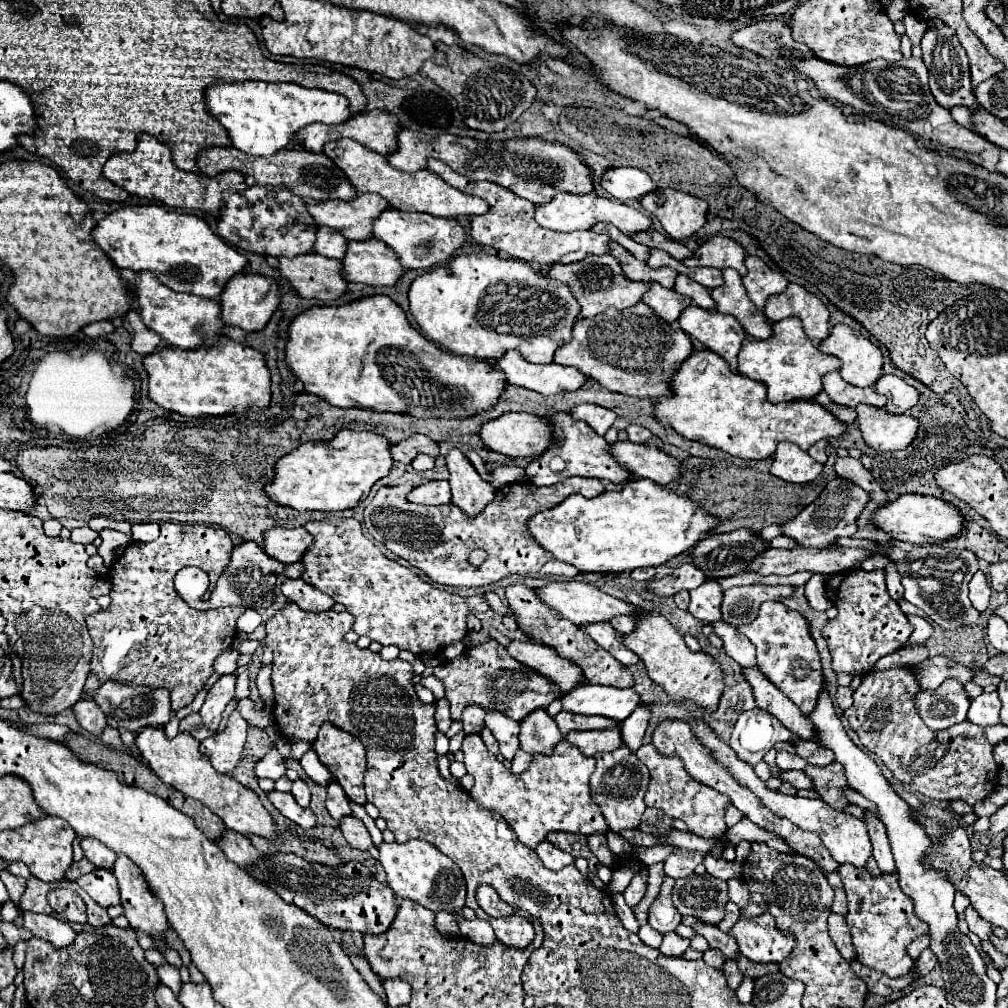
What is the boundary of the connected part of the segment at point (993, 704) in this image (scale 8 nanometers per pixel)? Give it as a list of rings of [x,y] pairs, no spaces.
[[[997,691],[983,693],[983,695],[975,697],[975,699],[971,699],[971,707],[969,707],[967,719],[971,723],[981,725],[981,727],[997,725],[999,723],[999,709],[1001,709],[1001,701],[999,701]]]

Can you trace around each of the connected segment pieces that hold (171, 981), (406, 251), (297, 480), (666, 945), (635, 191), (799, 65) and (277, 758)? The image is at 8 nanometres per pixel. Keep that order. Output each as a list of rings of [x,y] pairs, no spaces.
[[[161,965],[161,967],[157,967],[157,973],[159,973],[163,985],[167,985],[175,995],[181,993],[181,977],[179,977],[179,969],[175,969],[173,965]]]
[[[385,209],[373,221],[373,237],[381,239],[399,257],[403,269],[427,271],[447,261],[465,241],[465,231],[455,219],[435,217],[429,213],[403,213],[397,209]]]
[[[343,429],[327,443],[303,443],[275,463],[275,477],[265,485],[265,495],[277,505],[297,511],[343,511],[359,505],[373,483],[391,469],[389,441],[375,433]]]
[[[669,931],[663,935],[663,943],[661,943],[659,951],[667,957],[681,957],[687,947],[689,947],[689,939],[677,935],[675,931]]]
[[[619,167],[619,169],[607,169],[601,179],[601,187],[617,201],[625,199],[639,199],[645,193],[655,189],[655,183],[651,177],[633,167]]]
[[[779,19],[759,21],[757,25],[747,25],[743,29],[737,29],[731,33],[731,41],[741,49],[755,51],[761,57],[773,59],[773,63],[785,71],[795,71],[799,75],[809,77],[823,95],[837,99],[839,103],[849,105],[857,111],[863,111],[871,119],[905,129],[915,137],[921,137],[925,141],[937,141],[945,147],[961,149],[965,153],[977,153],[977,155],[981,155],[987,149],[999,149],[997,145],[985,141],[981,135],[955,123],[951,113],[941,105],[937,105],[937,101],[929,91],[927,69],[921,59],[911,57],[895,63],[889,63],[885,59],[875,59],[857,69],[835,65],[819,59],[805,43],[795,41],[791,35],[791,29]]]
[[[271,749],[257,765],[255,765],[255,775],[257,777],[269,777],[269,779],[279,779],[285,775],[285,763],[283,757],[277,753],[277,749]]]

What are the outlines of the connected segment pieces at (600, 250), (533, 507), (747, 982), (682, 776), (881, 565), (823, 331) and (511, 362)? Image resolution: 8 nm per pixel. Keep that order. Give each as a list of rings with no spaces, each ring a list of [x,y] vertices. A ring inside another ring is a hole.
[[[427,159],[427,169],[435,175],[439,175],[443,181],[447,181],[451,187],[461,189],[463,193],[469,195],[477,195],[481,199],[485,199],[489,203],[489,211],[483,215],[475,215],[471,217],[471,237],[475,239],[475,243],[479,245],[489,245],[497,251],[505,251],[507,255],[511,255],[513,259],[521,259],[521,261],[537,261],[541,265],[553,265],[553,263],[573,263],[573,261],[581,261],[587,253],[593,255],[603,255],[609,253],[607,243],[609,239],[601,233],[595,231],[573,231],[573,233],[559,233],[559,231],[551,231],[551,229],[543,229],[541,225],[537,225],[537,221],[533,221],[533,209],[535,205],[521,199],[519,195],[515,195],[513,191],[497,185],[497,183],[489,183],[489,181],[469,181],[467,177],[455,173],[453,169],[449,169],[449,165],[437,161],[437,159]]]
[[[569,477],[569,479],[565,479],[561,483],[555,483],[555,485],[549,485],[549,487],[537,487],[531,481],[529,483],[527,481],[509,483],[501,489],[497,489],[495,499],[479,515],[469,517],[465,511],[461,511],[453,503],[447,503],[447,505],[415,505],[415,503],[409,503],[407,493],[413,487],[415,485],[411,485],[411,483],[381,487],[375,493],[373,501],[365,507],[365,529],[369,531],[369,535],[377,543],[385,545],[389,551],[393,551],[397,557],[405,559],[409,565],[421,569],[431,581],[441,583],[441,585],[459,585],[459,587],[487,587],[491,583],[501,581],[507,575],[513,575],[513,573],[523,575],[523,577],[547,577],[547,575],[575,577],[579,573],[577,569],[557,561],[551,553],[541,549],[541,545],[537,545],[537,541],[533,541],[529,531],[525,529],[525,521],[533,513],[537,513],[537,509],[551,509],[553,505],[557,505],[565,497],[569,497],[571,493],[581,493],[583,497],[595,497],[595,495],[601,495],[605,491],[601,481],[591,479],[591,477]],[[475,549],[483,549],[487,553],[485,563],[479,565],[479,567],[469,563],[469,555]]]
[[[743,979],[743,983],[739,985],[739,989],[735,991],[737,993],[737,997],[739,997],[739,1001],[741,1003],[751,1003],[751,993],[753,993],[753,981],[751,979]]]
[[[643,745],[637,751],[637,757],[649,767],[649,773],[651,773],[651,781],[649,781],[649,787],[647,787],[647,793],[645,793],[645,805],[647,807],[657,807],[657,809],[665,811],[669,817],[683,819],[691,833],[695,833],[703,839],[713,839],[715,847],[709,853],[715,859],[723,859],[723,851],[725,851],[723,837],[727,833],[725,809],[731,805],[729,797],[725,797],[719,791],[711,789],[709,785],[703,785],[703,783],[695,781],[693,777],[689,777],[687,771],[683,769],[681,759],[663,757],[651,745]]]
[[[873,557],[869,559],[865,565],[857,565],[857,569],[865,569],[865,571],[873,571],[873,569],[885,569],[887,565],[897,565],[895,561],[891,561],[889,557]]]
[[[789,283],[783,293],[767,299],[765,315],[771,323],[785,317],[799,317],[805,335],[813,341],[821,341],[829,335],[829,311],[827,307],[809,291],[797,283]]]
[[[507,351],[493,365],[505,373],[509,383],[543,395],[573,391],[587,381],[587,377],[573,367],[561,367],[557,363],[535,365],[525,361],[517,351]]]

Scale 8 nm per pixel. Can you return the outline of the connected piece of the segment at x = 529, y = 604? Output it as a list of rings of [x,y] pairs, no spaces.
[[[515,583],[505,589],[505,597],[507,597],[513,613],[517,613],[519,629],[525,631],[527,635],[531,635],[533,641],[553,647],[561,657],[579,665],[589,683],[611,685],[611,687],[631,687],[633,685],[631,671],[625,665],[621,665],[617,659],[613,659],[591,637],[585,637],[585,633],[581,633],[581,629],[577,629],[577,625],[573,625],[571,621],[565,621],[559,613],[553,613],[553,609],[547,609],[547,605],[533,593],[533,589],[529,589],[521,583]]]

